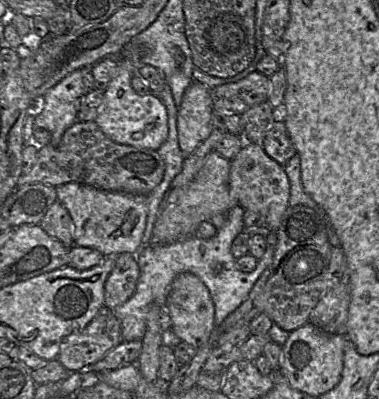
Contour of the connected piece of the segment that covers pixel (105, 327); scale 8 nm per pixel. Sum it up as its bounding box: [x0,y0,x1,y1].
[56,307,122,372]

